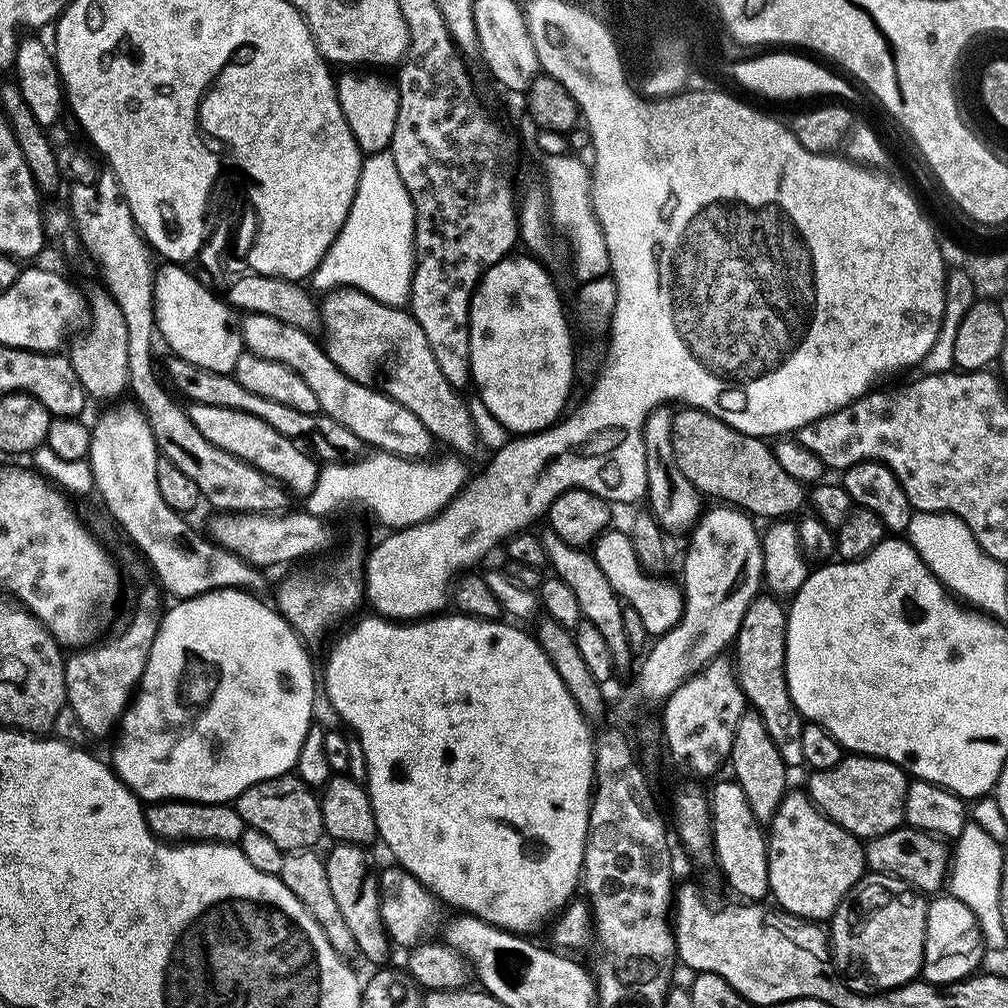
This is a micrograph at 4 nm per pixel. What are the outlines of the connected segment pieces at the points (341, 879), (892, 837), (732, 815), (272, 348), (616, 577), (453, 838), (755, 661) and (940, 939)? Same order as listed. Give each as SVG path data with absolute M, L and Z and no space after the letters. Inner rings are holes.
M363 844L331 845L328 856L323 857L326 866L326 878L330 881L330 891L334 893L334 899L338 906L342 919L346 921L346 927L350 934L354 934L357 953L372 963L372 966L380 966L385 963L390 949L388 932L382 922L382 910L380 909L380 885L377 873L372 873L372 860L368 857L369 849Z
M901 826L890 834L876 836L864 844L864 863L873 872L897 876L921 894L936 894L945 887L950 875L950 848L945 841L920 832L916 828Z
M717 779L717 784L710 788L714 864L720 867L725 882L740 895L737 897L748 902L760 902L769 895L766 832L761 821L754 818L754 810L750 810L746 803L746 794L742 794L742 786L738 786L735 779L727 779Z
M249 312L243 318L245 320L239 321L238 327L245 349L258 358L270 358L274 362L282 362L282 366L290 366L290 370L297 372L306 386L314 390L320 411L334 418L334 422L342 422L342 426L354 430L365 446L409 458L428 458L433 455L434 441L426 426L422 426L422 422L418 422L418 418L414 418L406 406L394 402L385 392L362 386L354 382L354 378L342 374L327 351L321 345L320 348L316 345L315 335L311 331L304 331L268 314Z
M608 534L601 536L594 545L594 557L602 570L602 574L606 574L610 586L620 595L621 601L629 609L632 607L636 611L636 616L640 619L641 626L652 635L652 638L665 636L680 621L680 616L684 612L684 598L681 589L677 585L675 588L668 580L660 580L664 578L657 578L655 575L642 570L636 560L634 546L631 544L627 535L616 536L613 540L611 540L610 536Z
M375 614L361 615L355 621L349 632L344 632L332 644L332 649L328 652L328 661L324 664L324 676L322 672L322 692L328 695L328 700L332 703L332 708L352 727L351 735L354 737L355 743L362 746L362 754L366 754L366 770L368 778L366 787L368 789L368 797L372 799L372 809L374 810L374 818L376 819L376 831L379 839L384 839L386 847L392 851L392 856L399 867L405 868L410 874L414 874L414 878L418 878L418 882L425 884L428 889L436 895L437 900L445 905L453 904L456 910L469 916L477 916L480 920L490 922L494 926L504 928L508 932L517 934L532 934L528 932L536 932L544 924L544 919L555 917L570 901L577 895L578 885L582 880L582 869L584 867L584 847L586 846L586 838L588 837L588 811L592 805L592 794L594 791L594 777L596 774L596 749L594 747L594 732L588 729L589 721L580 712L580 707L574 702L574 698L570 698L570 690L566 690L566 686L562 682L562 678L558 678L558 670L554 670L554 666L550 662L550 658L540 649L540 642L535 635L523 632L523 627L517 626L515 623L496 624L495 619L481 618L478 616L465 616L463 614L433 614L423 620L413 620L411 622L397 622L394 620L385 620L383 616Z
M758 594L746 606L746 614L742 618L742 626L734 641L736 656L734 667L736 681L742 690L745 701L751 711L762 718L770 738L778 746L785 764L789 769L796 770L804 764L802 758L802 730L806 723L800 711L788 693L786 678L786 634L788 633L788 613L785 605L771 594ZM781 604L781 605L780 605Z
M950 894L933 895L926 910L923 979L930 984L953 984L964 980L979 969L976 967L983 962L984 952L984 936L980 933L978 918L974 918L974 910Z

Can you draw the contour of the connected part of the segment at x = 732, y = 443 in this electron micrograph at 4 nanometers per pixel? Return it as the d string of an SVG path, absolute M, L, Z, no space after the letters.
M684 406L679 411L672 418L674 462L697 492L741 509L752 518L788 518L791 512L799 513L803 504L805 507L805 485L778 466L778 458L761 437L742 434L700 408Z

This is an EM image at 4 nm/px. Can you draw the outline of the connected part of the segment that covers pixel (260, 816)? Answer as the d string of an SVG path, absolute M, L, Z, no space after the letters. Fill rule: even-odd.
M295 774L270 778L250 786L241 796L236 797L234 806L247 827L262 830L262 834L266 834L266 838L271 838L286 854L315 849L316 843L322 838L325 839L326 833L322 822L320 796L309 788L308 783Z

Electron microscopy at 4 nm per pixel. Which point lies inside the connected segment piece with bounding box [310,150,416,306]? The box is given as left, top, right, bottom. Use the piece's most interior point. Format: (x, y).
(374, 252)

